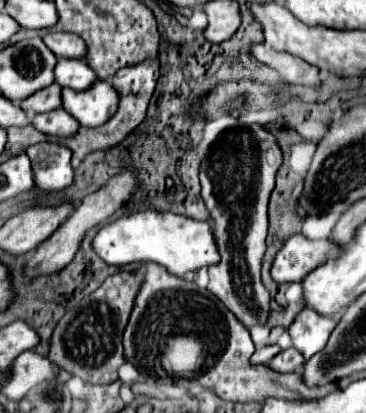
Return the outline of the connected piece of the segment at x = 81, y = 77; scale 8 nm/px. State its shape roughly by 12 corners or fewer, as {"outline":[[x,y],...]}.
{"outline":[[57,58],[55,82],[83,90],[97,78],[81,60]]}

